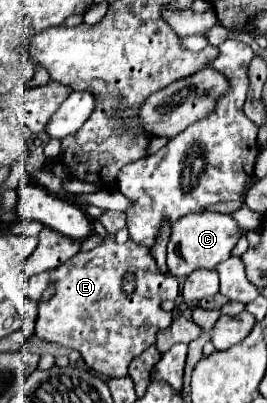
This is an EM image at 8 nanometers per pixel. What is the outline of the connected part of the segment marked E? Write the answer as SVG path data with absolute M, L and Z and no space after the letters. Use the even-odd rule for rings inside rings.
M108 235L104 239L104 243L98 245L96 249L80 251L72 259L68 259L64 265L52 269L52 271L44 271L44 273L38 273L38 275L30 277L30 287L28 287L26 295L34 303L38 303L36 337L40 341L56 343L56 345L78 351L82 361L86 363L86 367L90 367L96 373L112 379L112 377L126 377L130 361L134 357L138 357L140 353L144 353L144 349L148 349L154 343L158 331L168 329L168 325L172 325L172 321L174 321L172 313L162 311L160 305L166 299L176 299L178 297L178 281L170 273L160 273L154 257L142 245L136 245L130 239L124 245L118 245L114 241L114 237ZM126 271L132 271L136 275L136 291L130 297L120 291L122 275ZM50 281L56 283L56 295L50 301L42 303L40 301L42 291L48 287Z

